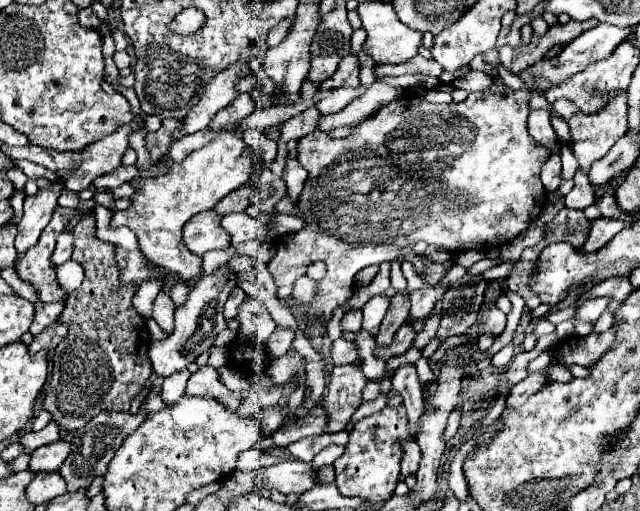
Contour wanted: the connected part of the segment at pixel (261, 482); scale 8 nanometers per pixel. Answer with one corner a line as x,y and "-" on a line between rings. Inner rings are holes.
282,461
274,467
264,467
256,475
256,485
264,489
278,489
284,495
302,495
320,483
318,473
306,461

